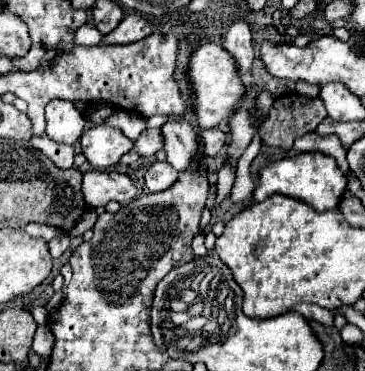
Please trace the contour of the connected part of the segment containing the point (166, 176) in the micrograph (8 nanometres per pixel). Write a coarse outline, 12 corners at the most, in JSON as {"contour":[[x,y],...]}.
{"contour":[[156,161],[144,181],[150,193],[170,189],[178,173]]}

